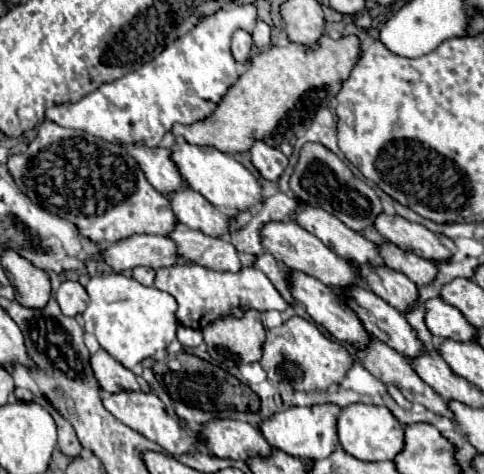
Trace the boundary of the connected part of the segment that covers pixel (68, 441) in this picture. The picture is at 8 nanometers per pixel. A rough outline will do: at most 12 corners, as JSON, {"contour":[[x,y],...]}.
{"contour":[[46,400],[38,402],[58,426],[58,446],[68,458],[82,452],[72,424]]}

